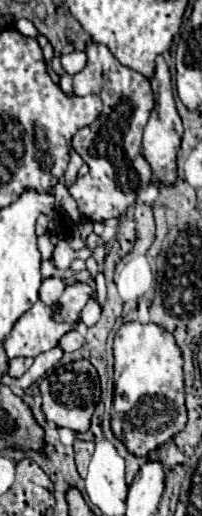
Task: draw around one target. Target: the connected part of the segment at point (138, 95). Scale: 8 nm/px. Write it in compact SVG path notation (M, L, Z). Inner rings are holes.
M90 42L86 46L86 56L88 62L84 70L74 76L74 94L98 94L104 100L104 110L98 118L100 126L80 128L72 138L72 148L90 166L90 172L78 178L68 192L76 198L82 216L96 222L122 216L126 208L134 204L138 188L144 186L146 180L148 184L152 180L152 168L142 154L142 130L154 108L154 96L150 80L122 66L104 44Z

